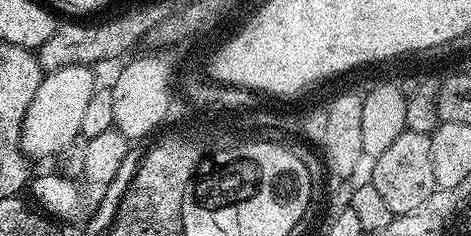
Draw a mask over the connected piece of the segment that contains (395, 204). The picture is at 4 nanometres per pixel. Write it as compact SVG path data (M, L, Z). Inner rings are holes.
M402 131L395 138L392 146L384 150L384 154L373 157L374 169L368 176L368 183L376 186L381 200L392 210L395 216L407 216L409 212L428 202L428 198L436 190L432 174L432 142L430 134L416 134Z

